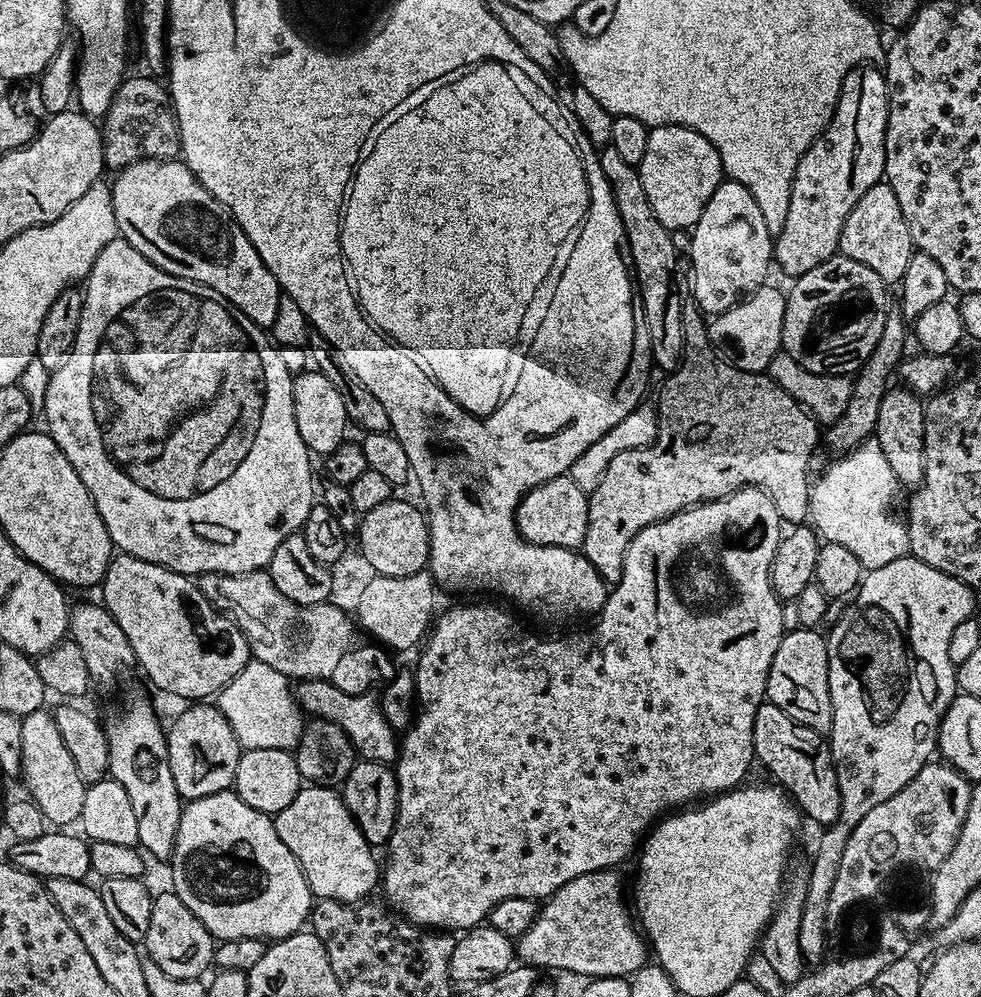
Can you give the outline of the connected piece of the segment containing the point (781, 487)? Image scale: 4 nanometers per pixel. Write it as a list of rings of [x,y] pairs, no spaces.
[[[685,303],[682,314],[684,353],[679,366],[667,373],[656,400],[658,434],[648,448],[622,450],[610,458],[602,482],[588,497],[588,525],[582,554],[609,585],[620,581],[624,555],[638,530],[659,520],[670,518],[693,504],[704,504],[736,492],[739,488],[760,488],[774,502],[781,521],[800,526],[808,515],[808,463],[812,451],[822,440],[817,421],[801,404],[768,374],[743,372],[729,364],[712,346],[706,331],[706,320],[695,303]]]

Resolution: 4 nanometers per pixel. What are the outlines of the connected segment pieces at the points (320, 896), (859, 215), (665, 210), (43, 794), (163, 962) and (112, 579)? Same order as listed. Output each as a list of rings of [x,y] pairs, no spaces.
[[[312,784],[301,787],[300,792],[286,806],[286,810],[275,813],[274,823],[278,838],[286,842],[290,854],[298,862],[306,882],[316,900],[337,900],[343,904],[355,904],[373,895],[372,887],[378,884],[378,864],[373,845],[366,842],[356,819],[350,814],[343,795],[335,787],[323,784]]]
[[[886,182],[870,186],[870,190],[858,198],[858,206],[850,210],[846,226],[842,226],[839,255],[870,266],[884,284],[896,286],[906,274],[913,251],[910,230],[906,230],[906,218],[902,218],[902,206],[898,206],[894,190],[890,190]]]
[[[663,124],[649,131],[646,138],[646,154],[638,165],[638,171],[642,178],[642,187],[646,190],[646,198],[650,198],[650,210],[654,210],[654,218],[658,218],[658,222],[662,222],[662,226],[670,230],[692,229],[698,222],[706,202],[710,202],[710,194],[714,194],[721,180],[725,179],[718,150],[714,150],[714,146],[710,146],[710,142],[702,138],[702,134],[681,124]]]
[[[41,710],[22,717],[22,781],[28,787],[27,795],[42,810],[45,821],[52,826],[75,825],[82,814],[82,802],[86,802],[86,785],[74,767],[74,758],[62,742],[62,730],[58,730],[55,715]]]
[[[165,890],[161,896],[159,893],[153,899],[150,930],[146,930],[142,944],[146,949],[147,959],[153,960],[158,967],[166,970],[170,978],[198,980],[214,964],[214,937],[206,930],[206,926],[202,926],[202,922],[198,922],[190,906],[186,906],[186,902],[182,902],[182,898],[178,898],[171,890]]]
[[[123,554],[113,555],[102,581],[102,603],[122,626],[122,634],[130,642],[137,665],[152,679],[156,688],[181,696],[184,702],[200,702],[221,692],[250,659],[250,641],[233,620],[219,612],[198,590],[195,579],[172,572],[154,562]]]

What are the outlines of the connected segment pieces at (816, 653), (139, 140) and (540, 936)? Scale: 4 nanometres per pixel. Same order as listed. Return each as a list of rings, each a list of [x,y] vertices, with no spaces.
[[[799,626],[785,631],[782,642],[774,654],[774,662],[770,662],[768,675],[767,699],[774,706],[786,710],[794,722],[806,726],[810,730],[821,734],[831,733],[832,703],[830,702],[830,686],[828,685],[828,642],[823,635],[819,636],[816,628],[802,628]]]
[[[129,75],[112,99],[110,110],[102,117],[104,162],[109,169],[121,167],[120,152],[125,161],[171,160],[180,156],[180,130],[172,111],[172,98],[167,87],[151,75]]]
[[[619,871],[582,874],[543,901],[526,934],[519,937],[518,956],[537,970],[557,968],[583,978],[631,977],[650,960],[650,948],[634,919],[630,900],[624,897],[624,880]]]

